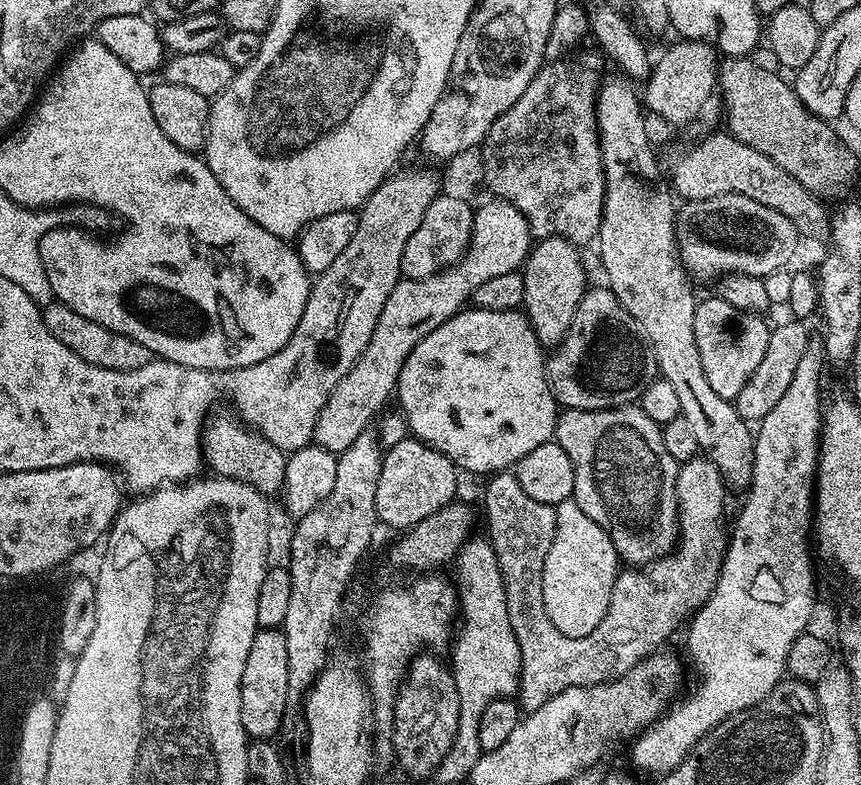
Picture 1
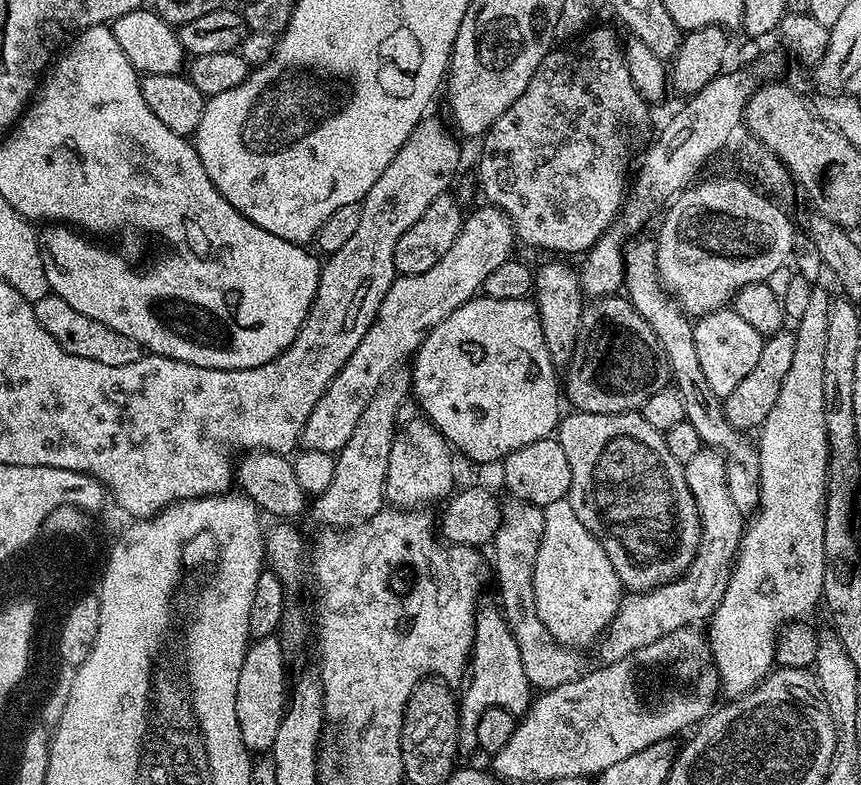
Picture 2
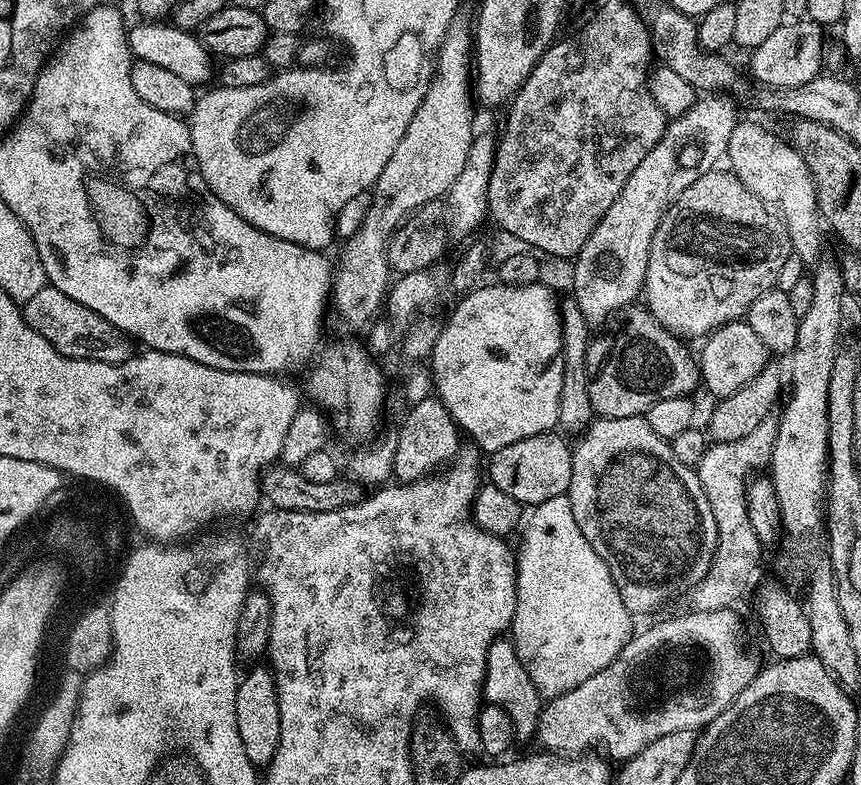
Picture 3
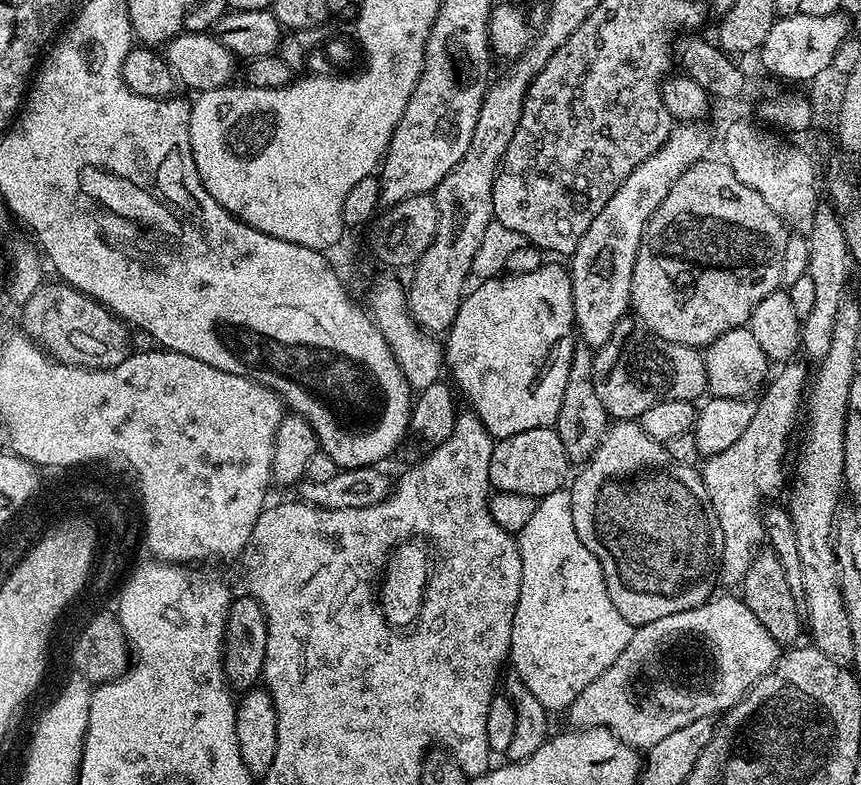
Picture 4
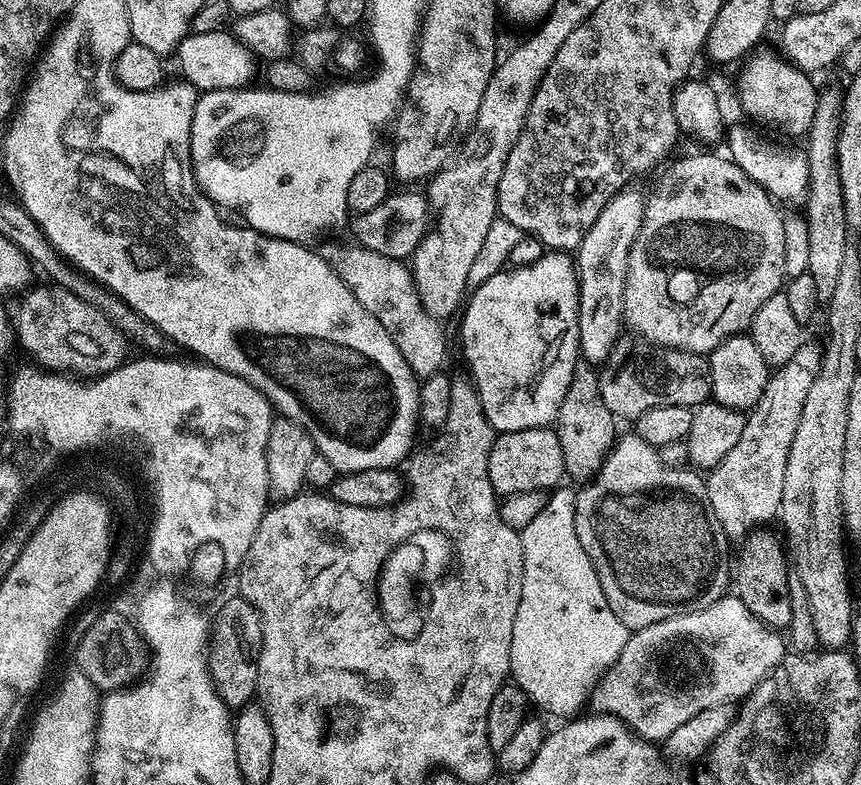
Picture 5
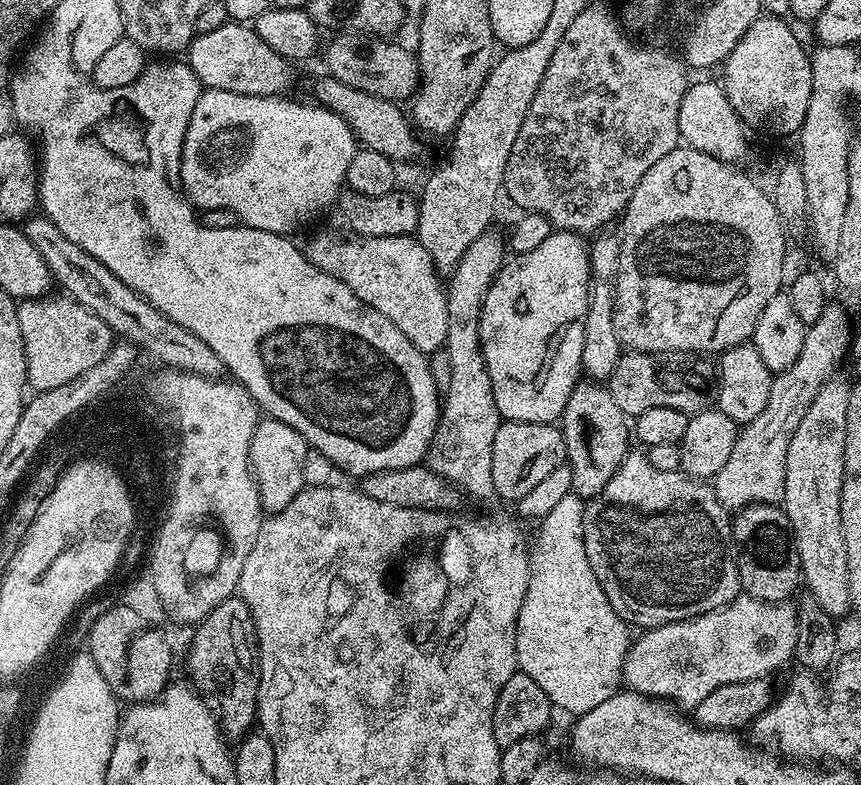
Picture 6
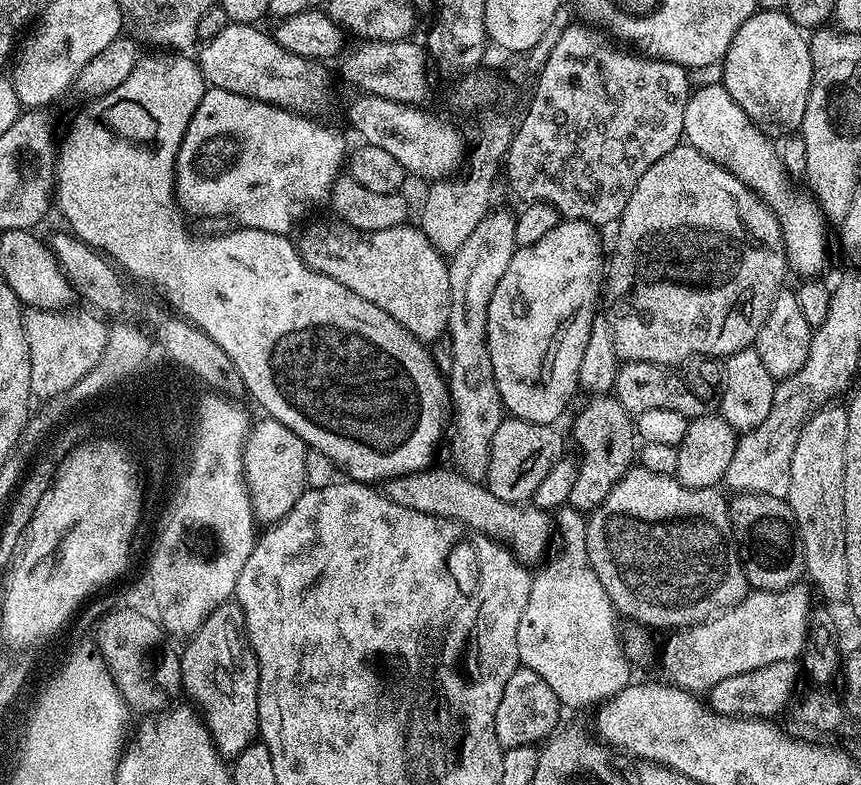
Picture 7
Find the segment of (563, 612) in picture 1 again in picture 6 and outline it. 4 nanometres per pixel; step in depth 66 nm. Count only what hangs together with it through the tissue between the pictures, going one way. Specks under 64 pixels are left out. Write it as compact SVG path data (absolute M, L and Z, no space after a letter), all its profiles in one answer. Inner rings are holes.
M575 494L561 498L554 510L546 514L538 524L536 545L530 548L530 571L526 598L522 598L522 610L516 623L516 662L519 671L524 672L546 694L553 709L573 712L578 718L584 712L594 710L594 706L606 702L618 691L624 674L624 659L628 656L630 636L629 625L610 606L594 570L590 558L586 558L584 545L585 501Z

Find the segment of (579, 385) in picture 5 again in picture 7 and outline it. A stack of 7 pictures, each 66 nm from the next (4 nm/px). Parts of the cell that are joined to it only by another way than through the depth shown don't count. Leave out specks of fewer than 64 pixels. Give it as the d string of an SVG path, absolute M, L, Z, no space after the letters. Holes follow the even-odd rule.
M596 394L576 416L572 428L576 431L576 444L584 451L579 459L578 478L574 478L574 490L570 490L568 504L581 514L591 513L608 497L610 490L633 467L638 456L638 437L633 417L625 410L615 395Z

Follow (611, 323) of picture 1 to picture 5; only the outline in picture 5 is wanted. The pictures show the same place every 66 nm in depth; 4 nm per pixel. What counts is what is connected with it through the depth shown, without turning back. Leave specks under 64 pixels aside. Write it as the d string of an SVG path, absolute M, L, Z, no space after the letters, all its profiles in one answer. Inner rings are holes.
M617 342L614 350L610 350L610 354L605 358L598 372L602 402L606 402L606 410L610 410L613 416L619 418L621 421L628 420L628 422L635 422L642 414L646 414L646 410L654 410L654 406L686 406L687 408L693 409L697 408L699 404L706 404L712 400L712 371L708 369L707 359L703 355L695 352L684 352L680 348L662 348L647 342L635 342L636 344L624 343Z

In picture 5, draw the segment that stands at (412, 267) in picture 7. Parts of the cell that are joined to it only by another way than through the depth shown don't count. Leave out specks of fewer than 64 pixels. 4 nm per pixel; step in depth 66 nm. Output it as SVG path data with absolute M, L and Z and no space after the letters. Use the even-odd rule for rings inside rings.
M326 244L321 245L318 251L358 298L359 304L386 327L386 332L394 339L394 344L402 351L402 356L418 378L429 376L444 366L446 336L443 323L425 310L413 282L412 271L403 261L357 244Z

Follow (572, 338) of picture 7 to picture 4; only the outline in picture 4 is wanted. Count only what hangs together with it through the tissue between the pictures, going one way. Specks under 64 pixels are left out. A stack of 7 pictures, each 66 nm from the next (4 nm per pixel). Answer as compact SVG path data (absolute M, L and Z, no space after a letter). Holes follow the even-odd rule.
M545 263L543 267L532 273L503 274L493 280L484 280L476 289L469 291L461 299L460 309L456 316L451 317L452 329L448 332L448 342L443 345L443 359L447 367L452 367L452 376L456 379L455 387L464 391L464 396L469 400L471 411L486 426L486 430L496 440L506 438L510 434L522 434L522 430L534 430L535 428L550 428L555 425L558 418L558 409L562 406L562 393L566 390L566 378L570 378L570 362L572 351L578 347L574 339L576 332L576 315L574 314L574 298L572 297L572 277L567 267L559 268L556 264Z

